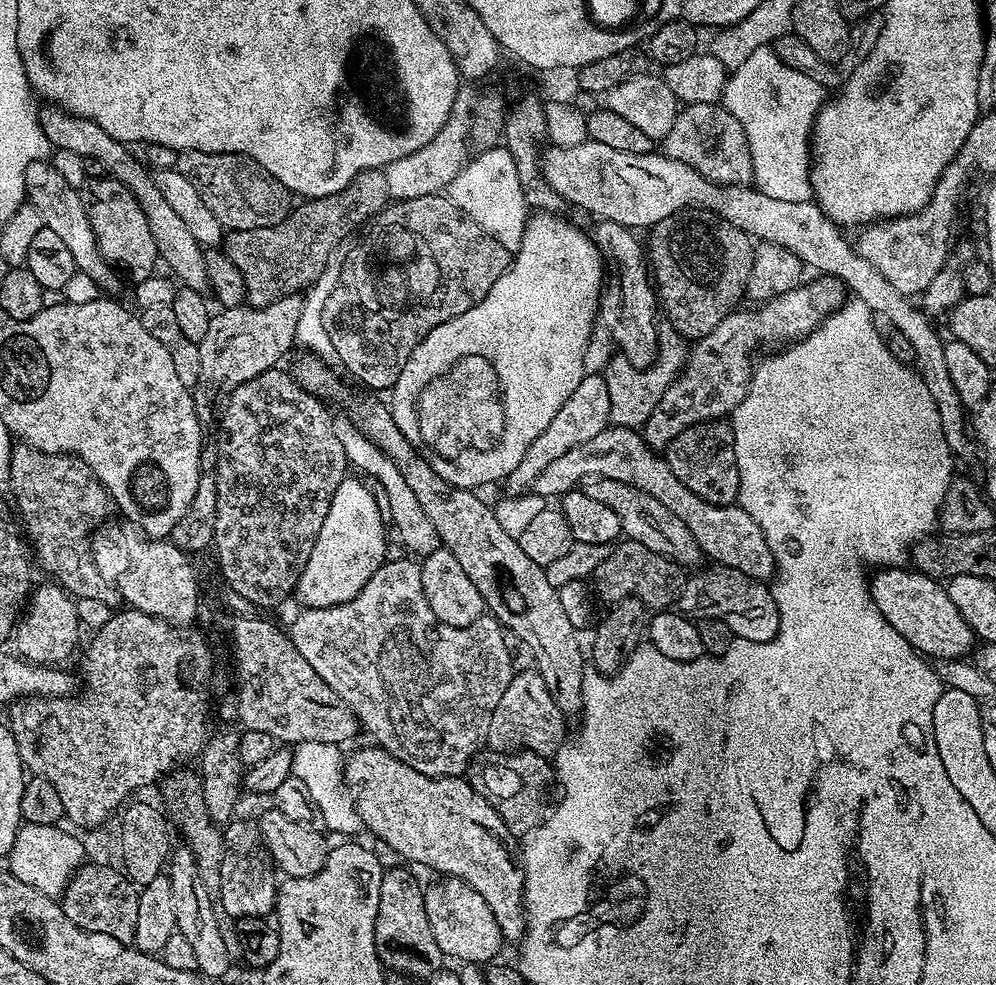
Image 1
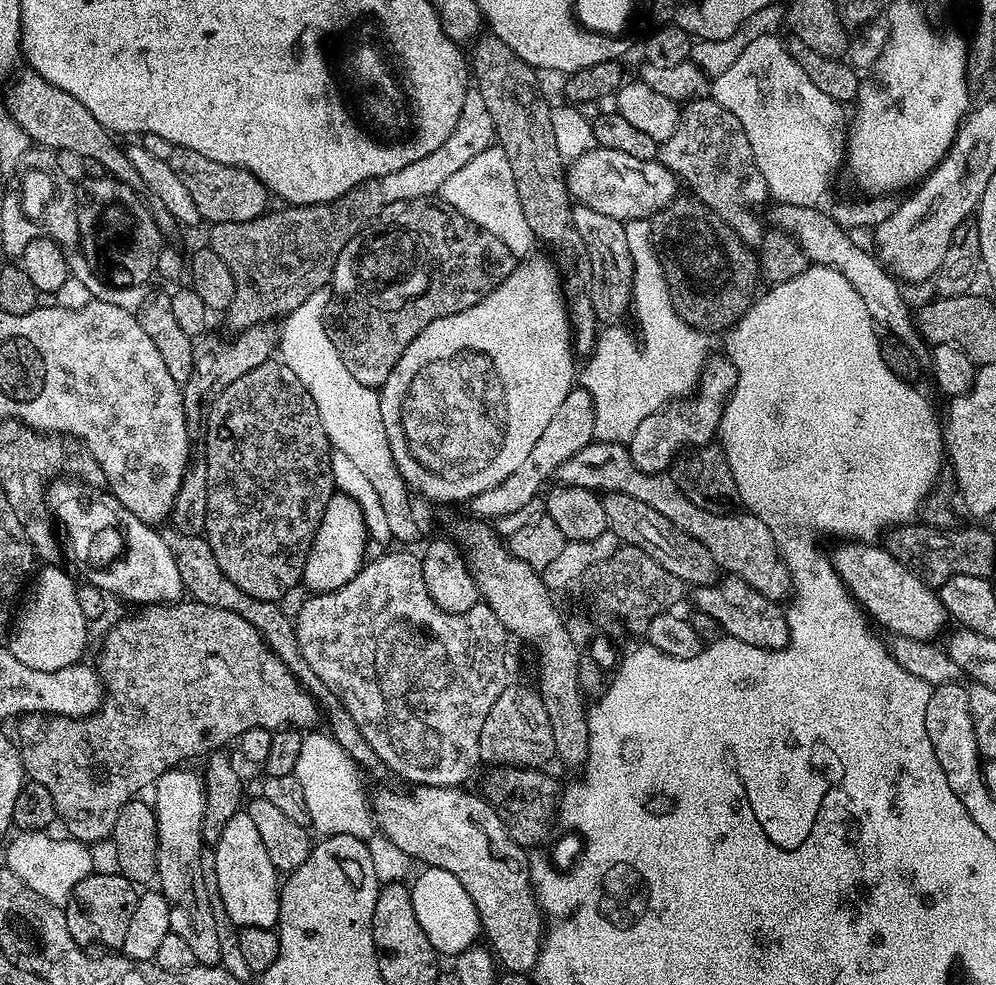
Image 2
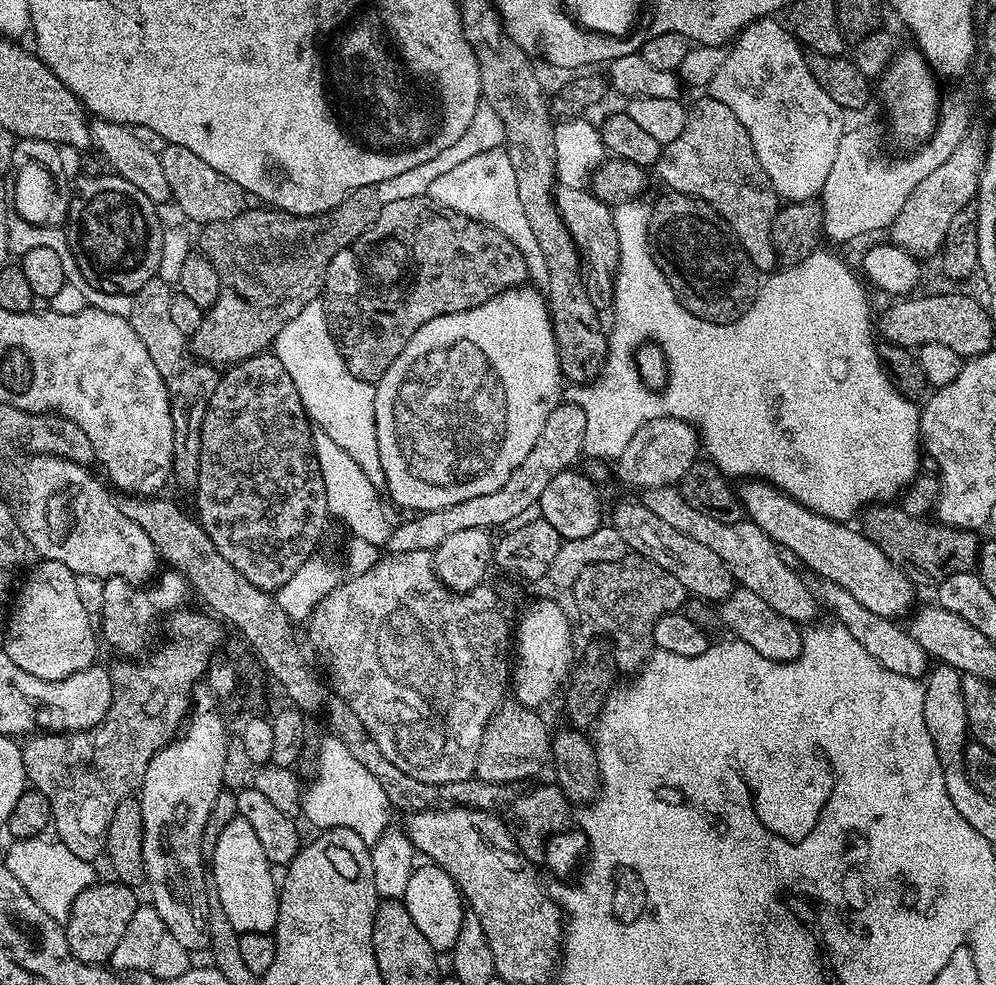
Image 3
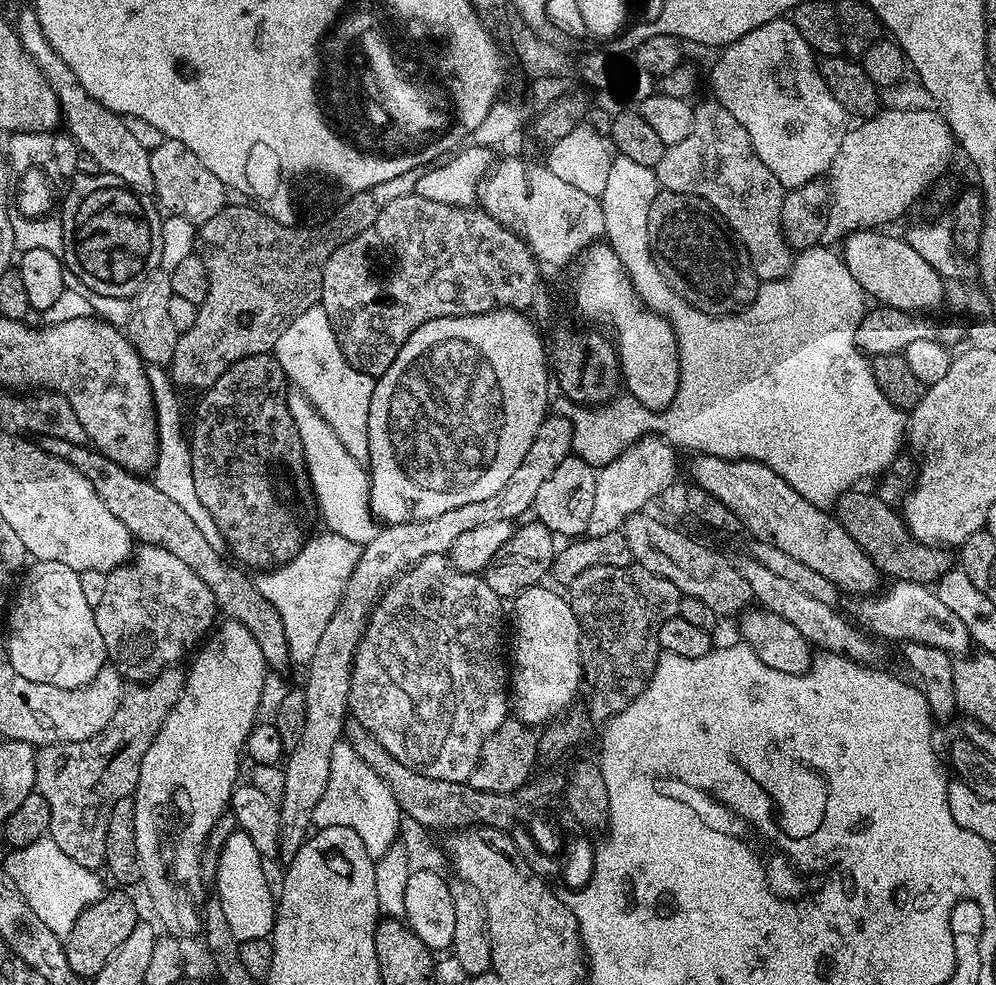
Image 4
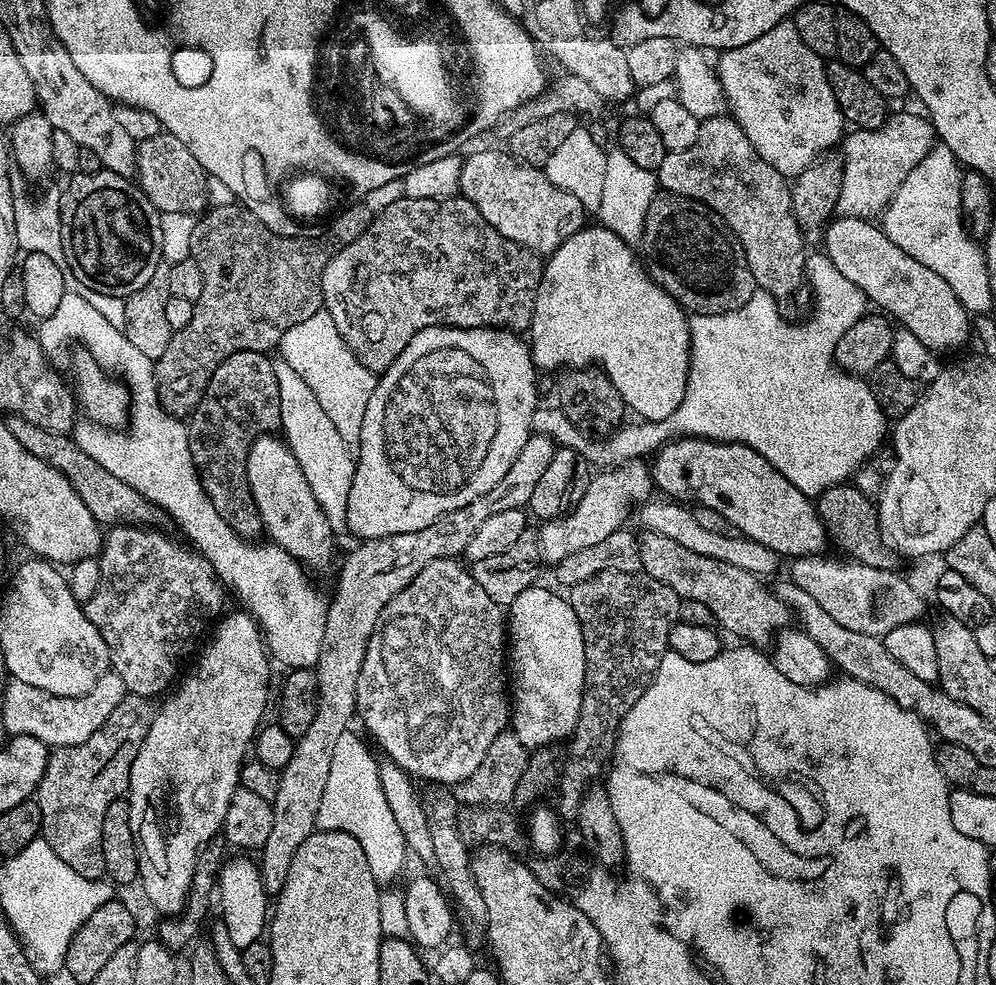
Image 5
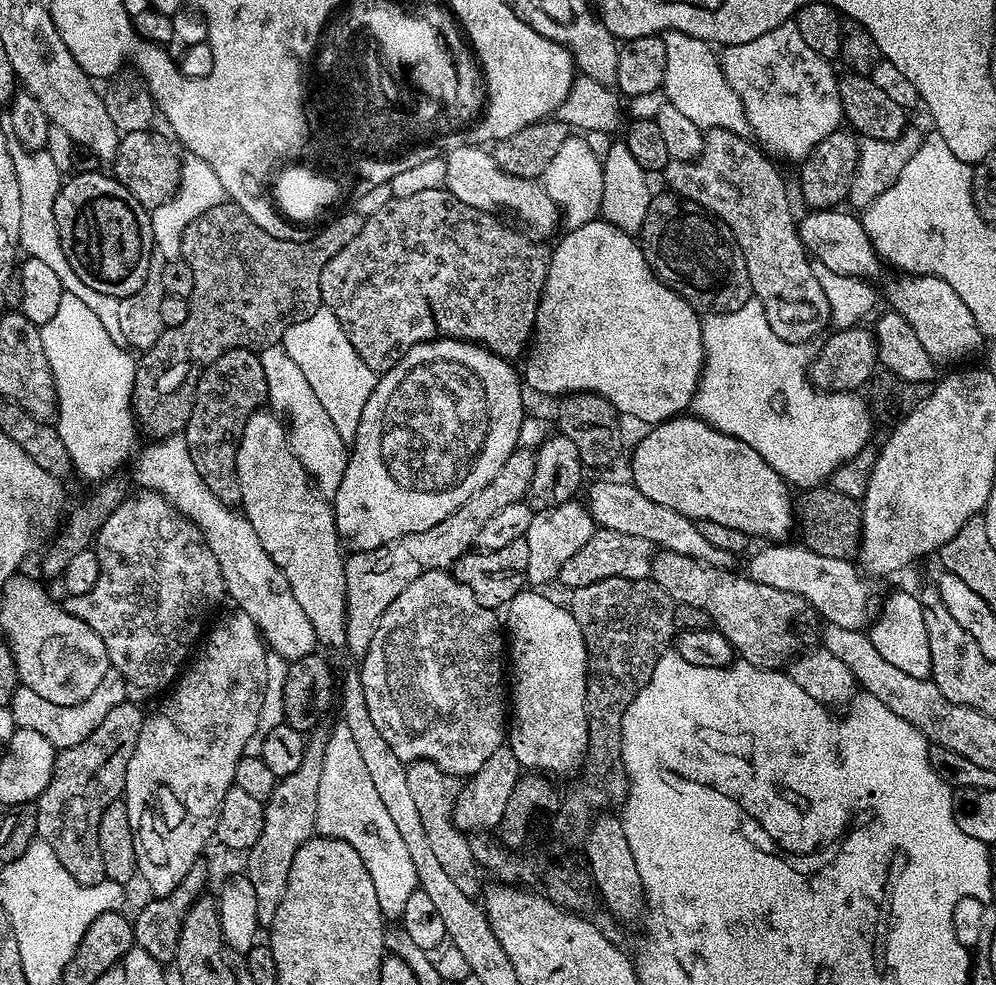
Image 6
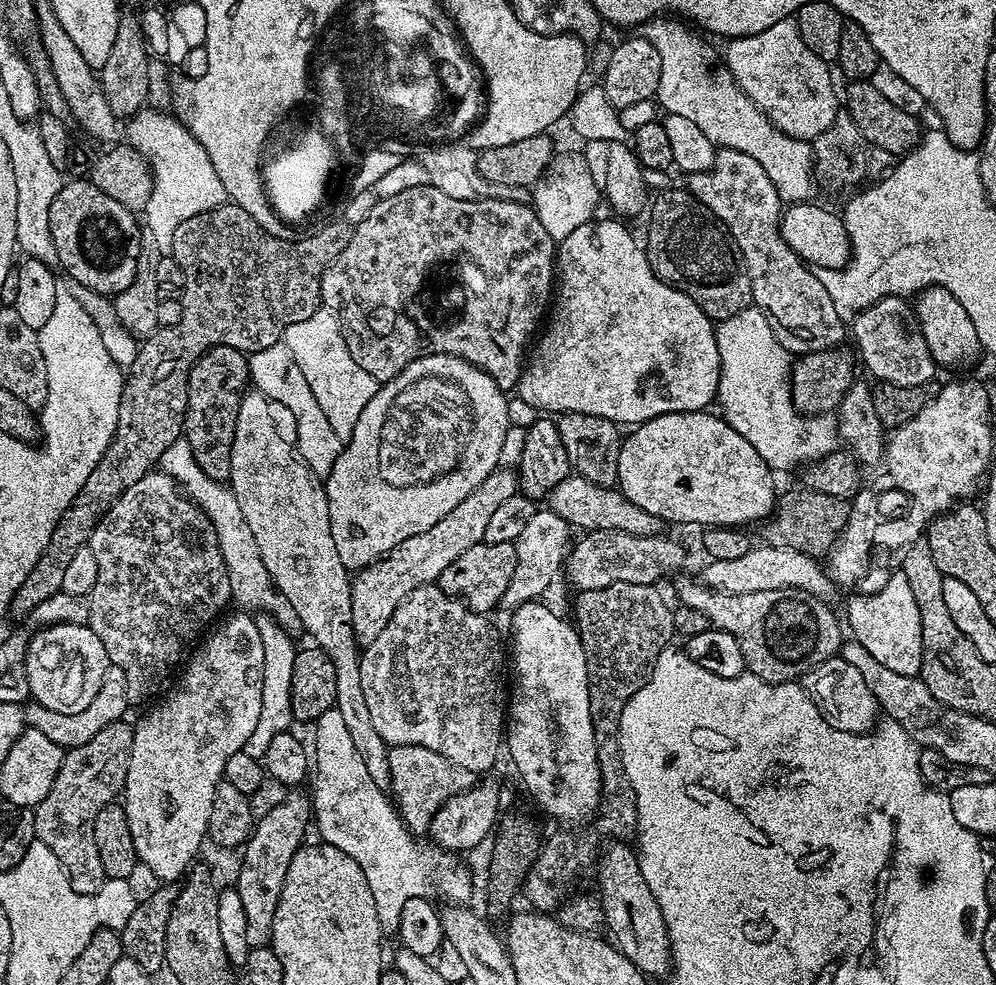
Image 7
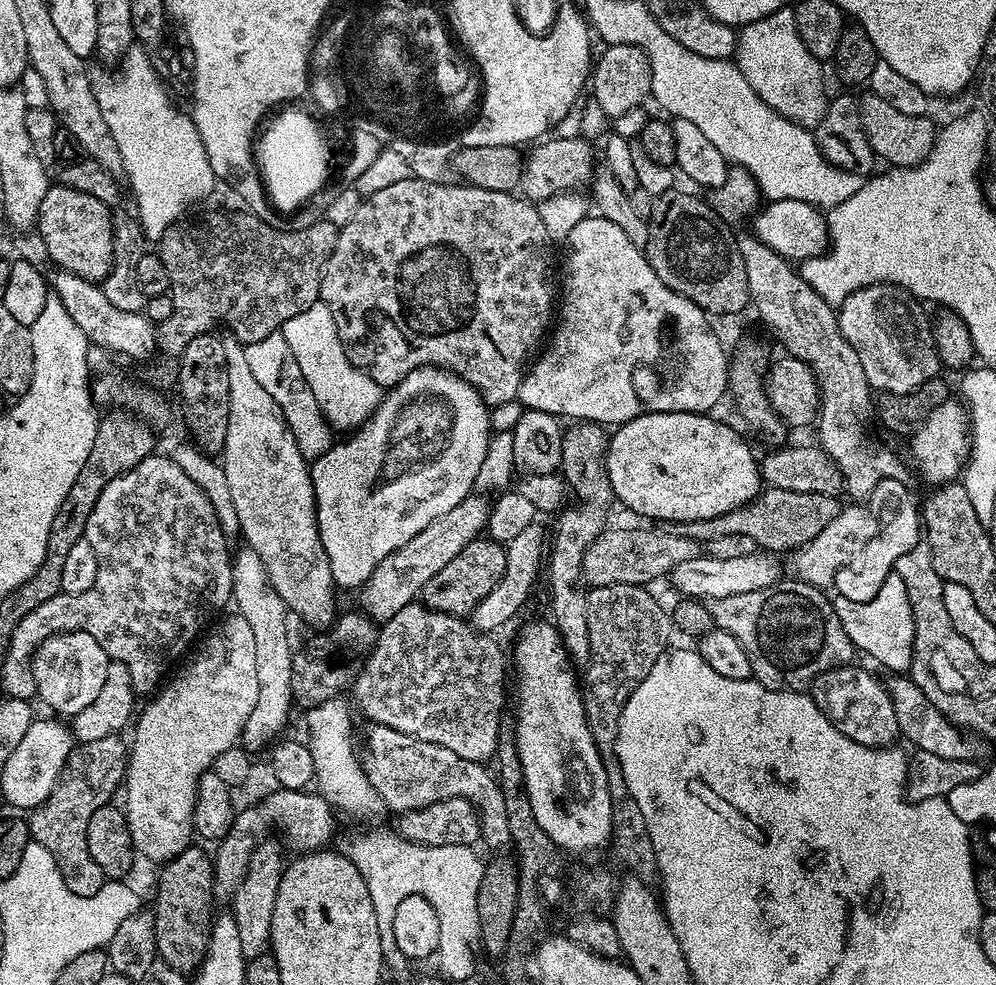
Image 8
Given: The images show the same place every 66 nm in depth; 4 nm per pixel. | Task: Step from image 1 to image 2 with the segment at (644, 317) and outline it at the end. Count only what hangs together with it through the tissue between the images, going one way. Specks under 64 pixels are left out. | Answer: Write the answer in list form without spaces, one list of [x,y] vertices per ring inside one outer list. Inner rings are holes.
[[[573,203],[574,230],[588,251],[590,269],[590,295],[597,321],[616,322],[624,311],[632,308],[632,286],[636,278],[636,262],[630,258],[630,245],[626,242],[625,221],[615,220],[607,214],[598,214],[590,206]]]

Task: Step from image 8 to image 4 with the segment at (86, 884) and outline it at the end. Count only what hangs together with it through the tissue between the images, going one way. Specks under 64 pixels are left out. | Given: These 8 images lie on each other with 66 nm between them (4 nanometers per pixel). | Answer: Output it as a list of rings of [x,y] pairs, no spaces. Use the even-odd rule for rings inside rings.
[[[173,666],[155,676],[153,680],[137,683],[125,691],[120,700],[118,710],[114,710],[114,718],[110,718],[110,726],[94,738],[82,742],[66,742],[65,744],[45,744],[36,753],[36,787],[35,791],[46,798],[50,805],[50,826],[48,836],[66,853],[69,858],[78,862],[78,866],[86,866],[93,870],[104,868],[106,858],[106,826],[110,818],[110,810],[114,810],[114,802],[118,798],[132,796],[138,782],[138,770],[142,766],[142,758],[154,742],[166,714],[180,697],[182,672]]]

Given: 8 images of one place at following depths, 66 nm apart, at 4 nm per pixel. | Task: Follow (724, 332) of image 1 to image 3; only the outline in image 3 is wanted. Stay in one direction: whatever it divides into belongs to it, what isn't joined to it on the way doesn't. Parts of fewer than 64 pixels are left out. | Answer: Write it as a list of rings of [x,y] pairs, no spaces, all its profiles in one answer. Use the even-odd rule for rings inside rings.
[[[663,416],[646,422],[626,442],[622,454],[618,457],[620,464],[620,480],[632,488],[670,488],[679,485],[680,479],[690,470],[692,464],[697,463],[701,455],[702,445],[700,434],[684,420]]]

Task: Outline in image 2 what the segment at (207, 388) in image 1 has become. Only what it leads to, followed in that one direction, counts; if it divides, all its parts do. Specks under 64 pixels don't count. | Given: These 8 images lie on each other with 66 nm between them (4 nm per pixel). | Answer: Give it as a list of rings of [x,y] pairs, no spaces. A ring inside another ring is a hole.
[[[275,323],[256,324],[235,333],[236,340],[219,340],[208,334],[195,345],[193,350],[193,366],[195,372],[182,386],[184,393],[184,413],[188,419],[188,434],[192,438],[203,437],[206,417],[212,410],[222,390],[230,386],[230,382],[242,378],[254,366],[273,359],[278,348],[278,328]]]

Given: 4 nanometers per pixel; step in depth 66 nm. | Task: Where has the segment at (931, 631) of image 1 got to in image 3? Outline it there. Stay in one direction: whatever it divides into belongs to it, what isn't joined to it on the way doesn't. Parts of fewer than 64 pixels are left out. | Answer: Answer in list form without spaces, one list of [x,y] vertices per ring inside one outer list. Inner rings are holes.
[[[748,478],[741,484],[744,485],[738,488],[738,499],[745,517],[757,524],[785,553],[793,552],[806,567],[824,576],[820,578],[842,586],[842,590],[854,594],[854,598],[874,614],[900,618],[908,607],[913,607],[914,585],[908,575],[890,562],[890,558],[886,558],[886,554],[882,554],[859,527],[851,528],[851,523],[831,520],[802,506],[793,496],[787,496],[767,480]]]

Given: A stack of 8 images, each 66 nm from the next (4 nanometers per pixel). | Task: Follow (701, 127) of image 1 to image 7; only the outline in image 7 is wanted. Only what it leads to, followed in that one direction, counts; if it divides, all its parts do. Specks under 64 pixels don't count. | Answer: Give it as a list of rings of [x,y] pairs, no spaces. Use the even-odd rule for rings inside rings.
[[[720,148],[710,170],[691,173],[687,180],[687,191],[702,201],[728,227],[728,233],[734,238],[748,271],[752,304],[764,313],[778,343],[793,354],[825,352],[828,348],[841,347],[845,343],[844,336],[846,340],[845,317],[834,306],[830,294],[826,294],[826,286],[818,282],[815,271],[786,244],[780,233],[782,201],[774,182],[770,182],[770,176],[758,163],[758,158],[742,154],[742,150]]]

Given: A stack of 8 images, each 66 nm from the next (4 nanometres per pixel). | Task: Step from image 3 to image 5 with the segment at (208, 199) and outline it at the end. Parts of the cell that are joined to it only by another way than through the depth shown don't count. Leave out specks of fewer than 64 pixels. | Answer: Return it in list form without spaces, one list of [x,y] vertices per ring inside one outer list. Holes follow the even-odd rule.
[[[161,130],[154,138],[139,141],[136,146],[135,179],[146,198],[161,214],[188,214],[206,200],[206,173],[204,167],[186,150],[174,134]]]

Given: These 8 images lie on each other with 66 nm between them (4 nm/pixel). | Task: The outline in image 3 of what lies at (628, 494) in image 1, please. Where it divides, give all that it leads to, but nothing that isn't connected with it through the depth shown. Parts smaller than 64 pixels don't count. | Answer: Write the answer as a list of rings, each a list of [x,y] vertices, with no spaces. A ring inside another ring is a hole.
[[[639,499],[622,501],[613,510],[610,524],[618,530],[618,534],[622,534],[622,538],[626,538],[629,549],[635,555],[654,561],[658,566],[662,566],[662,570],[666,570],[666,574],[674,574],[674,578],[682,582],[689,597],[723,602],[732,593],[734,581],[726,562],[722,562],[722,558],[714,554],[714,550],[694,542],[694,538],[686,538],[686,534],[674,530],[674,526],[662,522],[662,518],[658,518],[658,514],[654,514],[654,510],[650,510]]]

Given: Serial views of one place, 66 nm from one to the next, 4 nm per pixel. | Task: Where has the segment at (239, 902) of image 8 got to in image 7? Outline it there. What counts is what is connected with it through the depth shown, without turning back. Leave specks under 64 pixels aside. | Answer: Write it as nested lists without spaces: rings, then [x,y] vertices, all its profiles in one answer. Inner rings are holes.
[[[288,790],[284,800],[280,800],[264,817],[262,815],[255,821],[252,835],[243,845],[244,857],[240,860],[240,873],[236,876],[234,887],[236,893],[242,898],[242,906],[246,913],[246,942],[249,948],[262,948],[272,943],[272,927],[274,926],[274,910],[278,910],[278,898],[282,898],[282,886],[286,886],[286,870],[290,870],[290,858],[305,843],[304,831],[310,828],[313,819],[312,801],[307,795]]]

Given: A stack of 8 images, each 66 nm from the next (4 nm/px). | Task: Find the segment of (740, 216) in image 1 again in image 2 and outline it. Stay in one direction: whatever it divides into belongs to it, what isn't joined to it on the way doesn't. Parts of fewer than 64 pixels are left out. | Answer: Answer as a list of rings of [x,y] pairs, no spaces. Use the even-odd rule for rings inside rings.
[[[595,146],[589,152],[573,159],[566,168],[568,194],[573,201],[607,214],[615,220],[647,220],[677,199],[678,181],[676,176],[662,166],[659,159],[643,160],[622,154],[622,150],[610,150]],[[776,202],[767,209],[769,212],[766,212],[766,216],[772,228],[780,228],[795,238],[813,265],[838,270],[838,274],[842,274],[842,278],[850,282],[850,286],[862,301],[863,311],[871,318],[873,325],[881,329],[884,327],[885,333],[897,336],[906,346],[910,346],[910,350],[914,350],[916,356],[923,357],[926,341],[916,328],[913,309],[903,301],[897,277],[869,249],[868,253],[862,245],[855,244],[848,237],[851,236],[849,229],[843,228],[827,211],[819,212],[816,208],[819,207]]]

